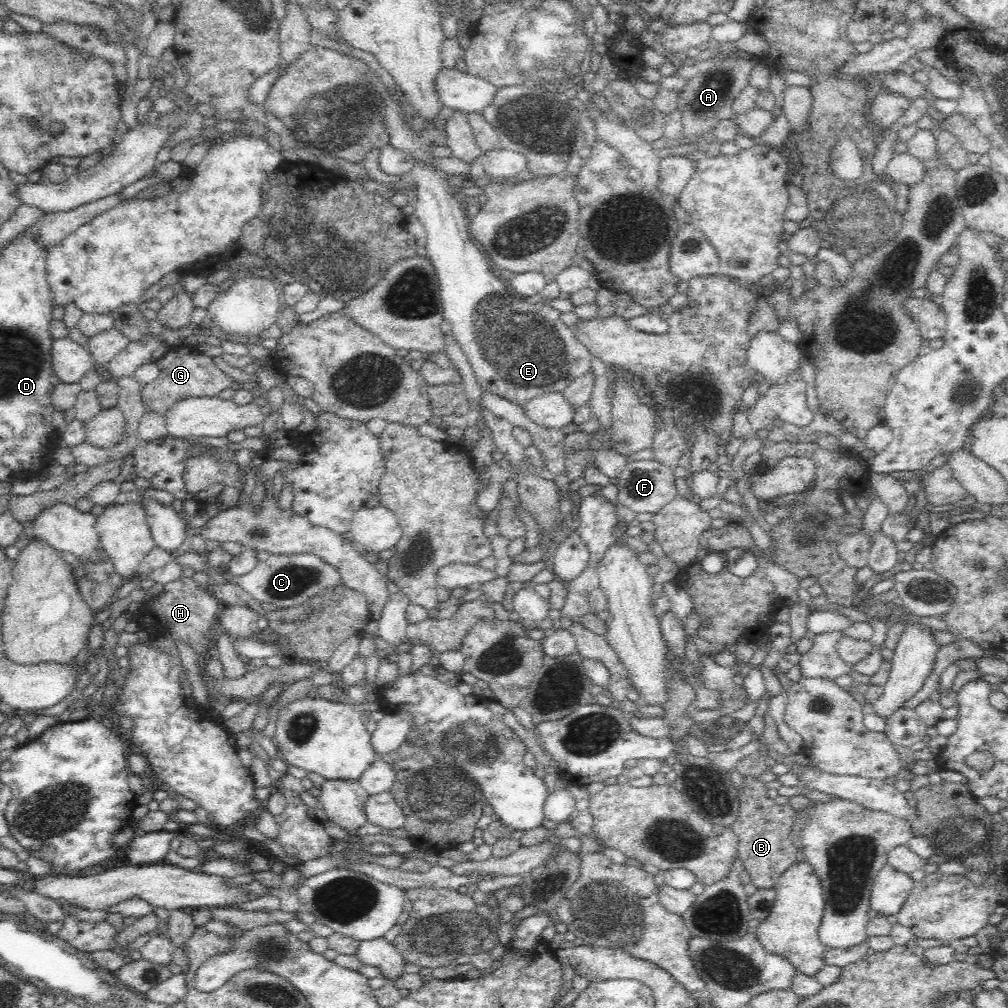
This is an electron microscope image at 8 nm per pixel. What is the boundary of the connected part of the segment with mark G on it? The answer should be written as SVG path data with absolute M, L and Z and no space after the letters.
M186 345L172 347L156 363L160 375L150 384L143 385L142 388L141 399L145 411L164 415L179 401L186 398L216 398L221 392L238 383L230 376L225 376L224 372L214 365L212 357L204 355L191 347L186 347Z

